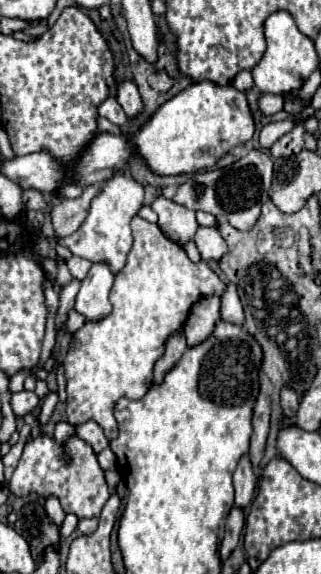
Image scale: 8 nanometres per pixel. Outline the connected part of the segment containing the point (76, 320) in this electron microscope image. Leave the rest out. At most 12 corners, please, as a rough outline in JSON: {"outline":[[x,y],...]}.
{"outline":[[72,308],[66,320],[68,332],[74,334],[82,324],[84,316]]}

